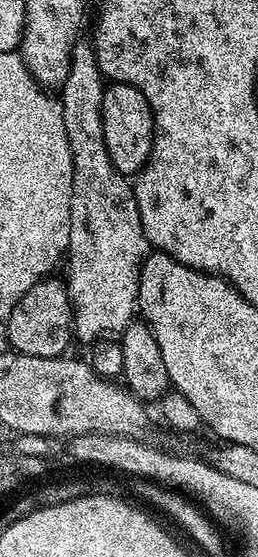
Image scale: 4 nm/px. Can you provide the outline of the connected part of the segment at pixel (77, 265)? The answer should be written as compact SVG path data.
M84 39L77 40L72 48L72 62L58 96L62 107L62 119L66 123L66 137L72 156L72 198L70 199L70 239L66 254L68 265L68 297L72 301L72 329L79 341L99 342L119 335L138 313L140 299L140 268L150 252L146 235L142 231L142 219L138 215L136 190L133 182L114 167L110 151L106 151L106 135L102 131L102 99L106 78L100 72L96 50Z

